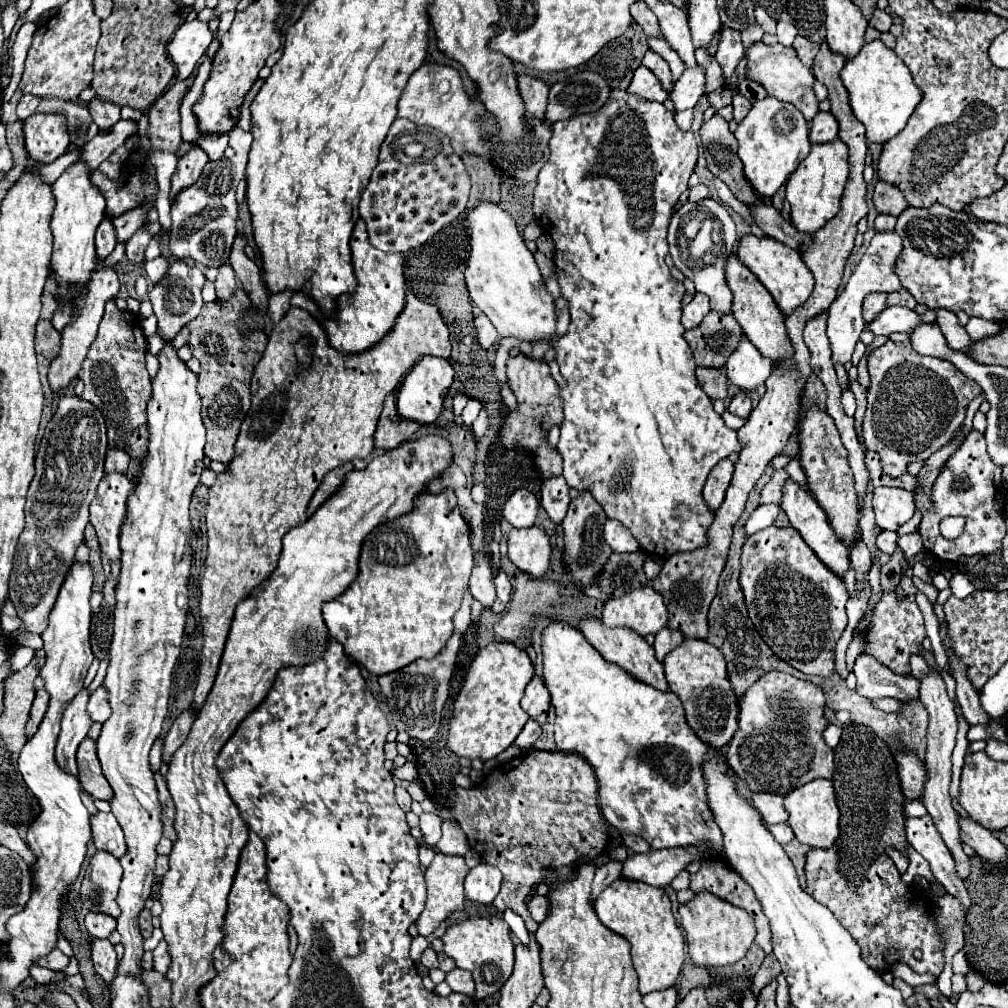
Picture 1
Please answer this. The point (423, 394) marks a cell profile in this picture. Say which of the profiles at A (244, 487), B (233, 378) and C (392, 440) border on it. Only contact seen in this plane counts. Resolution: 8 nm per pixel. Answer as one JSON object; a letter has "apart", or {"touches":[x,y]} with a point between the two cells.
{"A":{"touches":[416,362]},"B":"apart","C":{"touches":[400,414]}}

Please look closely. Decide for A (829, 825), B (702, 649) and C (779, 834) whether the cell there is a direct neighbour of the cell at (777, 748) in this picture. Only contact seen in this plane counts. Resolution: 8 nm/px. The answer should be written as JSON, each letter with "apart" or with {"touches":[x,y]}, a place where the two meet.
{"A":{"touches":[805,783]},"B":{"touches":[737,725]},"C":"apart"}

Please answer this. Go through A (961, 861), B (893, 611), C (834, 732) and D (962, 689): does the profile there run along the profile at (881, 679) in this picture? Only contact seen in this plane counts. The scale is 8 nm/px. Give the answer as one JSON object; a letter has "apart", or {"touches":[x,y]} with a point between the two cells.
{"A":{"touches":[918,690]},"B":{"touches":[884,666]},"C":"apart","D":"apart"}

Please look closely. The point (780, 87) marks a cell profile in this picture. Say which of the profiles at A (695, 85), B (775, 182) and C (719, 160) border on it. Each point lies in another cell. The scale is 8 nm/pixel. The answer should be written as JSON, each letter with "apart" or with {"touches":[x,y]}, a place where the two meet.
{"A":"apart","B":{"touches":[791,104]},"C":"apart"}

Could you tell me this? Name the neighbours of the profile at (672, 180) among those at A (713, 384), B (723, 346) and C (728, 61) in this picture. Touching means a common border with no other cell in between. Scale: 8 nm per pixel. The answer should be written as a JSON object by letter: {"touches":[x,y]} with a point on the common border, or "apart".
{"A":{"touches":[701,386]},"B":{"touches":[689,348]},"C":"apart"}

